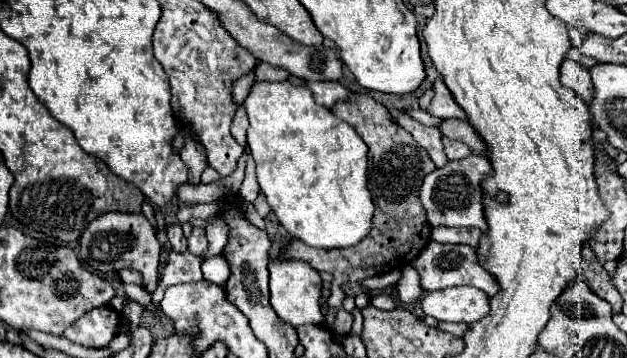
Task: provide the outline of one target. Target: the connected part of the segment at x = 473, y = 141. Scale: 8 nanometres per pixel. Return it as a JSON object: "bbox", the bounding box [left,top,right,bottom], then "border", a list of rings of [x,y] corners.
{"bbox":[440,120,486,154],"border":[[[444,120],[440,126],[440,132],[452,140],[460,140],[468,144],[474,154],[486,152],[486,144],[480,140],[480,134],[464,120]]]}

